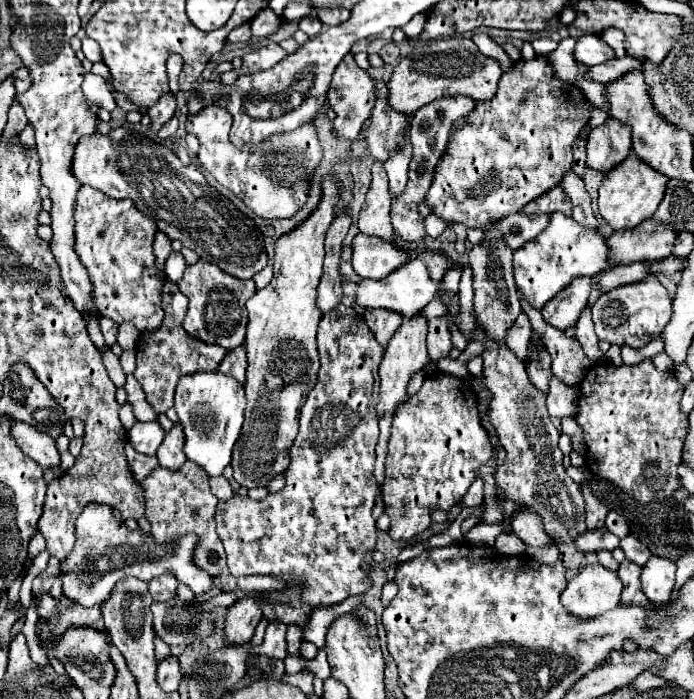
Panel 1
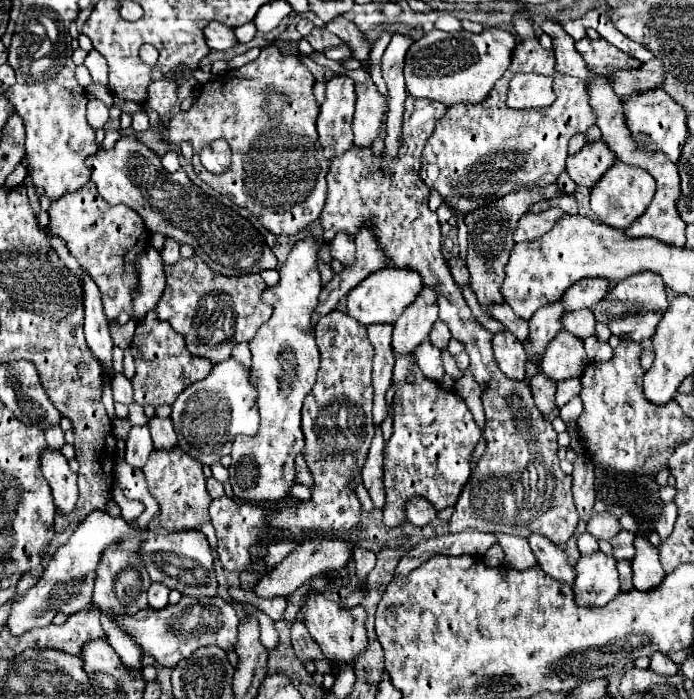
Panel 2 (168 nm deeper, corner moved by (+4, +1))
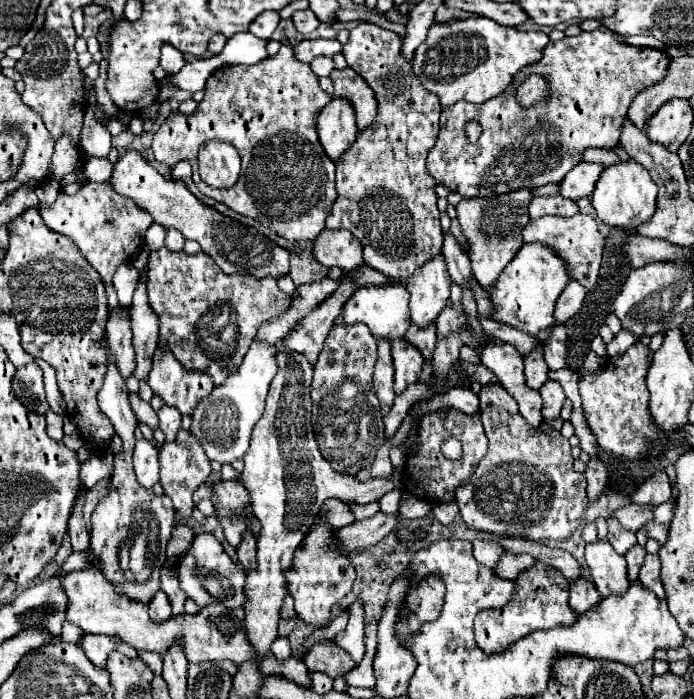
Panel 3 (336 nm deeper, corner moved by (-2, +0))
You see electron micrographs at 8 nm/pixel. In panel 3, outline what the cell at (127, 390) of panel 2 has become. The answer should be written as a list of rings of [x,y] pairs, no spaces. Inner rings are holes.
[[[129,394],[129,402],[131,402],[131,408],[133,408],[135,416],[139,418],[139,422],[147,424],[151,430],[159,428],[159,418],[157,418],[157,412],[151,408],[151,404],[143,402],[137,394]]]

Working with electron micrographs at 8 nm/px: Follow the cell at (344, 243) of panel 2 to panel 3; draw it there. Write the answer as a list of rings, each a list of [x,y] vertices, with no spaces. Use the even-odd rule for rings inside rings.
[[[323,230],[313,242],[313,258],[325,268],[339,266],[343,272],[349,272],[363,264],[361,244],[347,230]]]

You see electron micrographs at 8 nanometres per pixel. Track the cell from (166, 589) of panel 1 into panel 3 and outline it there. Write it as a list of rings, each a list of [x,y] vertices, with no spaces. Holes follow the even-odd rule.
[[[159,590],[155,594],[155,598],[149,602],[149,618],[157,624],[167,622],[171,618],[171,604],[167,604],[167,598],[163,596],[163,592]]]

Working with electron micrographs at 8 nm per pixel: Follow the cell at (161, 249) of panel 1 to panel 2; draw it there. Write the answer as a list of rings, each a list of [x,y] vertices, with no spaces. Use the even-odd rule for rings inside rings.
[[[147,247],[137,259],[137,273],[139,273],[139,291],[133,297],[135,303],[135,319],[143,319],[147,311],[155,309],[163,289],[165,289],[165,271],[163,259],[159,249]]]

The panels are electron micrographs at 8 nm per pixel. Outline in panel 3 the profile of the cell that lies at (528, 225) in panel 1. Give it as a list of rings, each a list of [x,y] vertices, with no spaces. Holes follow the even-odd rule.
[[[575,214],[571,218],[541,216],[539,220],[533,220],[523,228],[523,240],[539,242],[557,250],[555,254],[565,262],[565,268],[575,282],[579,282],[587,290],[595,286],[599,276],[599,266],[601,266],[601,254],[603,254],[603,236],[593,216],[587,216],[587,214]]]

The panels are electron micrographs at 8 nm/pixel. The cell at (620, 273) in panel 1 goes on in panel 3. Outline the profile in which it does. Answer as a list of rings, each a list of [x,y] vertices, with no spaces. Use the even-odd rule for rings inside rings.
[[[569,282],[567,288],[563,290],[563,294],[559,296],[557,300],[557,306],[555,306],[555,312],[553,312],[553,318],[557,322],[567,322],[571,316],[575,316],[583,304],[583,298],[585,298],[587,292],[583,292],[583,286],[581,284],[573,284]]]

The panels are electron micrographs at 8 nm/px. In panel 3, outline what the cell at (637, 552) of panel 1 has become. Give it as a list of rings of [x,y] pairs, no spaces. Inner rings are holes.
[[[613,516],[607,518],[607,526],[609,526],[607,540],[613,544],[613,548],[615,548],[619,554],[625,554],[633,544],[637,544],[635,534],[629,532],[629,530],[625,530]]]

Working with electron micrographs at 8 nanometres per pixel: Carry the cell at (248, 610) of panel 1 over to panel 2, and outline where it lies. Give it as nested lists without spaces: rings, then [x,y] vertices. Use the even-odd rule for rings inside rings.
[[[309,539],[309,541],[303,541],[295,547],[295,551],[291,555],[287,555],[279,565],[275,565],[267,575],[263,575],[259,579],[259,583],[255,585],[255,595],[263,597],[263,599],[271,599],[271,597],[287,599],[293,591],[297,591],[301,585],[309,583],[309,579],[319,575],[321,571],[345,567],[349,557],[351,557],[351,547],[341,539]]]

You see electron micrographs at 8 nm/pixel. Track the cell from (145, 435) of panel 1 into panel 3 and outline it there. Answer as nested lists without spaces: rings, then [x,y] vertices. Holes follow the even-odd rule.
[[[139,440],[133,452],[133,466],[143,488],[153,488],[159,482],[157,448],[149,440]]]

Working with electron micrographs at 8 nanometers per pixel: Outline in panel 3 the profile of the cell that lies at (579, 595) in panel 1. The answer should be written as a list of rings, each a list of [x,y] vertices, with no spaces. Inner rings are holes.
[[[607,540],[587,544],[585,558],[601,598],[607,598],[611,594],[623,594],[629,588],[625,556],[617,554]]]

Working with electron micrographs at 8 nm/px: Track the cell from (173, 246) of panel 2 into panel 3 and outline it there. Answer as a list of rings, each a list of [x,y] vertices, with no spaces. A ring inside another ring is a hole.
[[[173,228],[167,230],[167,238],[165,238],[167,248],[179,252],[179,250],[183,250],[183,242],[185,242],[185,238],[183,238],[183,234],[179,230],[173,230]]]

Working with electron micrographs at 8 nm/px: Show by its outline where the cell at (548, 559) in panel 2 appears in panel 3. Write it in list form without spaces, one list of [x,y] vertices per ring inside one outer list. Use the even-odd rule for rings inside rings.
[[[585,578],[571,584],[571,592],[569,592],[569,604],[573,608],[573,612],[577,616],[589,612],[593,606],[597,606],[601,602],[599,592],[595,590],[595,586],[591,582],[587,582]]]

